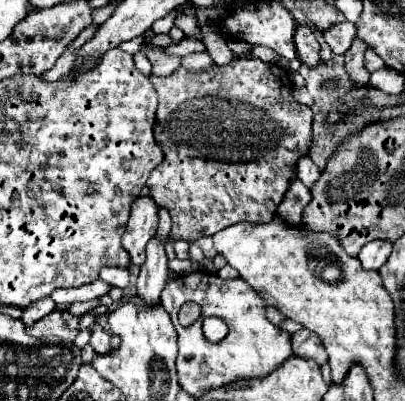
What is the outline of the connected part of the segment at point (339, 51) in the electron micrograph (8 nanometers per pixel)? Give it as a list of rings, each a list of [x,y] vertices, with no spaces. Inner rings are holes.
[[[348,21],[338,23],[324,33],[324,39],[336,55],[344,55],[350,49],[352,41],[356,39],[356,27],[354,23],[348,23]]]

